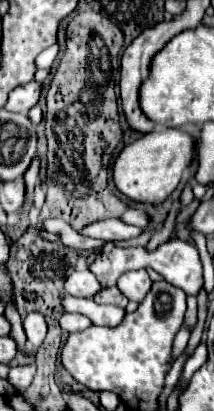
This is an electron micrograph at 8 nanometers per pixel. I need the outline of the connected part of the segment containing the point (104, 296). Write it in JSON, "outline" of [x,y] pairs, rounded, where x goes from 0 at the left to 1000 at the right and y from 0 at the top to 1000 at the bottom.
{"outline":[[[514,698],[514,703],[477,703],[449,723],[439,723],[458,737],[533,737],[533,742],[561,742],[584,749],[598,740],[598,727],[542,703],[542,698]]]}

